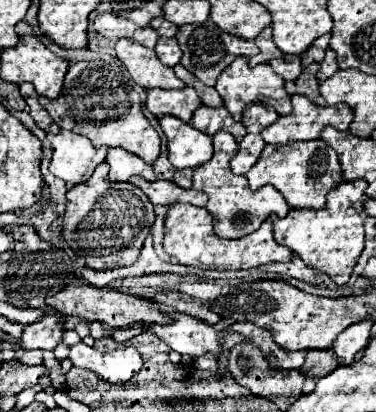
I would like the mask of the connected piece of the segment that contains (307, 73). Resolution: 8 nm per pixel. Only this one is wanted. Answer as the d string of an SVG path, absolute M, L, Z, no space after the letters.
M311 63L309 67L303 69L303 73L299 75L299 79L285 83L285 91L289 95L305 95L307 99L311 99L313 103L317 103L317 105L323 107L325 99L319 95L319 89L317 89L317 79L315 79L317 71L319 71L319 65Z

